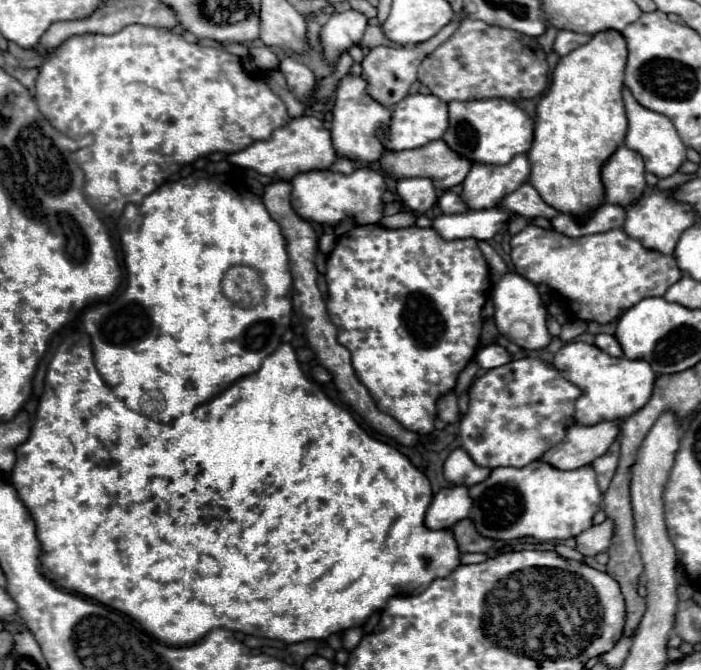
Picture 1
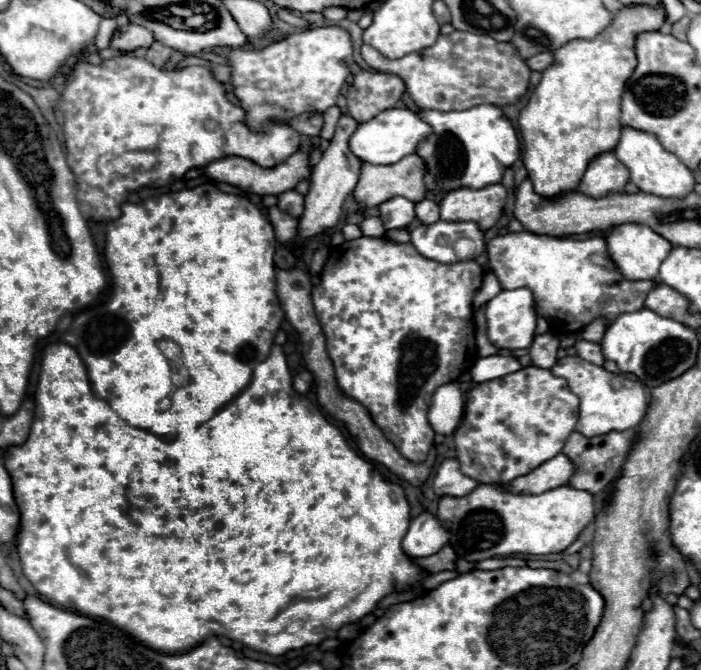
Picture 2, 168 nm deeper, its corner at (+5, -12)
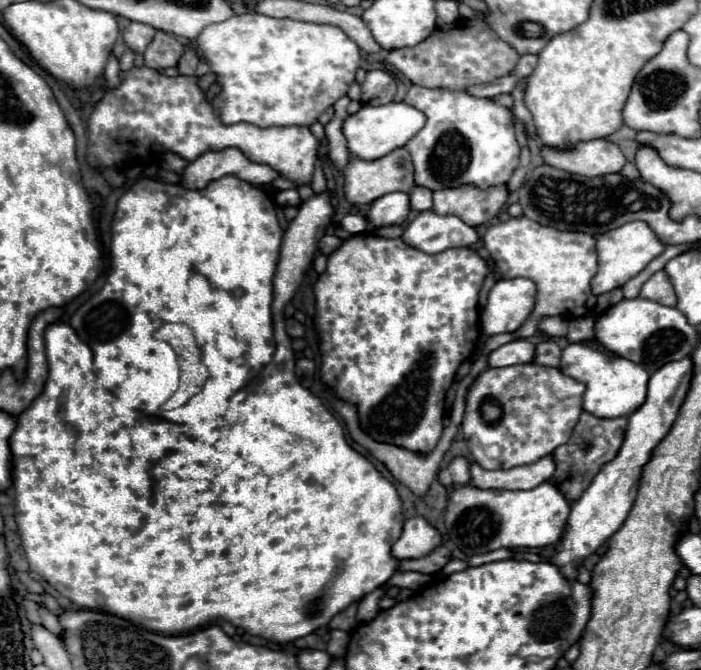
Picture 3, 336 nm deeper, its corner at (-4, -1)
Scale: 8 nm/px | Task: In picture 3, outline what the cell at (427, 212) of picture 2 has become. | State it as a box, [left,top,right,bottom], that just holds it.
[409,187,433,211]

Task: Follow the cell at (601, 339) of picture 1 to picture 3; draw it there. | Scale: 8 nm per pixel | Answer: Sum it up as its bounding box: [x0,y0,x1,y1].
[565,317,595,343]

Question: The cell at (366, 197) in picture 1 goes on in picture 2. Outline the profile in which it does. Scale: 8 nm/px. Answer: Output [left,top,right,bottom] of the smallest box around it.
[278,190,304,218]

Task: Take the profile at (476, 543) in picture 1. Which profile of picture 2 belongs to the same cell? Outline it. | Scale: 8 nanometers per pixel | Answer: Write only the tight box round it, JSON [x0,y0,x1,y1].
[416,544,456,574]

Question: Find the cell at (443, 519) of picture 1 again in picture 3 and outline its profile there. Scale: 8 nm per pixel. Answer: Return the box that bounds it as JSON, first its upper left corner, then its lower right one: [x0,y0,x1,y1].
[391,517,441,561]

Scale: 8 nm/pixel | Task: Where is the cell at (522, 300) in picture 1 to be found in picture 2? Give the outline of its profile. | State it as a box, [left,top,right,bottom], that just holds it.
[486,288,536,350]

